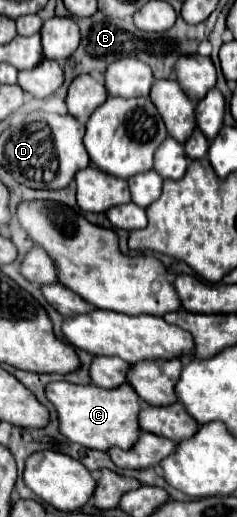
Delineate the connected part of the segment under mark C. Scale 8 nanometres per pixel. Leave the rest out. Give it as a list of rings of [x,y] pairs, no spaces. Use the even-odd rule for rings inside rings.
[[[53,382],[47,386],[47,398],[57,408],[61,434],[67,436],[71,442],[77,442],[85,448],[107,452],[113,446],[129,450],[139,440],[141,398],[129,384],[107,390],[95,384],[79,386],[71,382]]]

